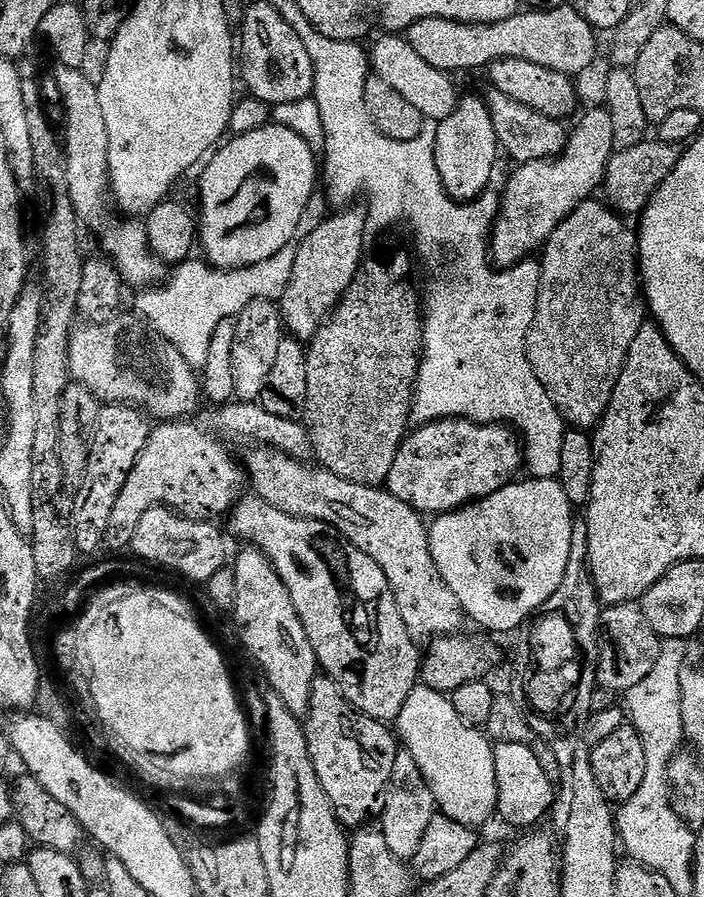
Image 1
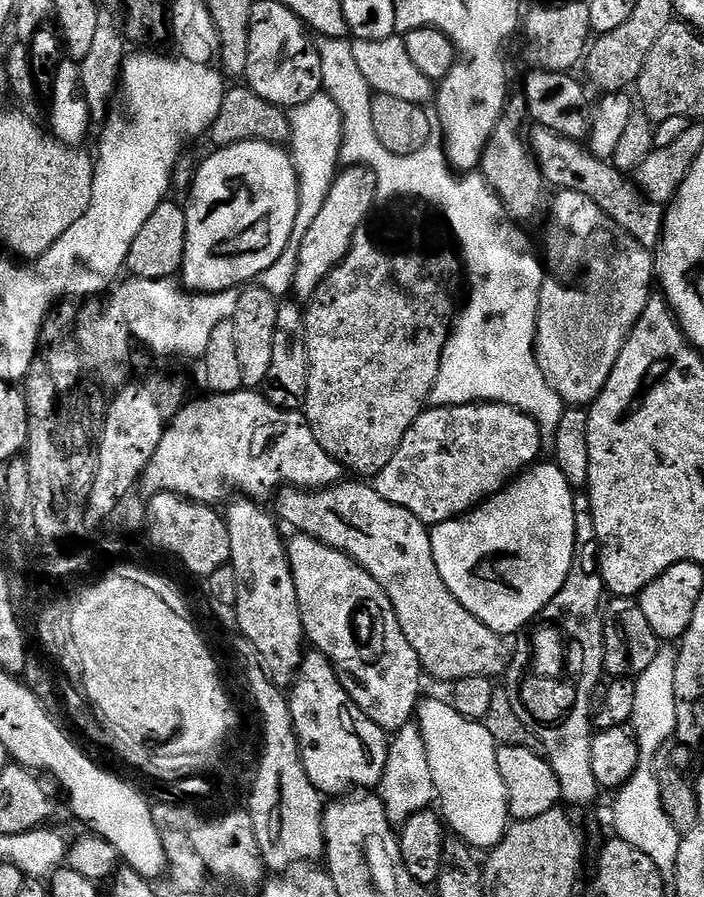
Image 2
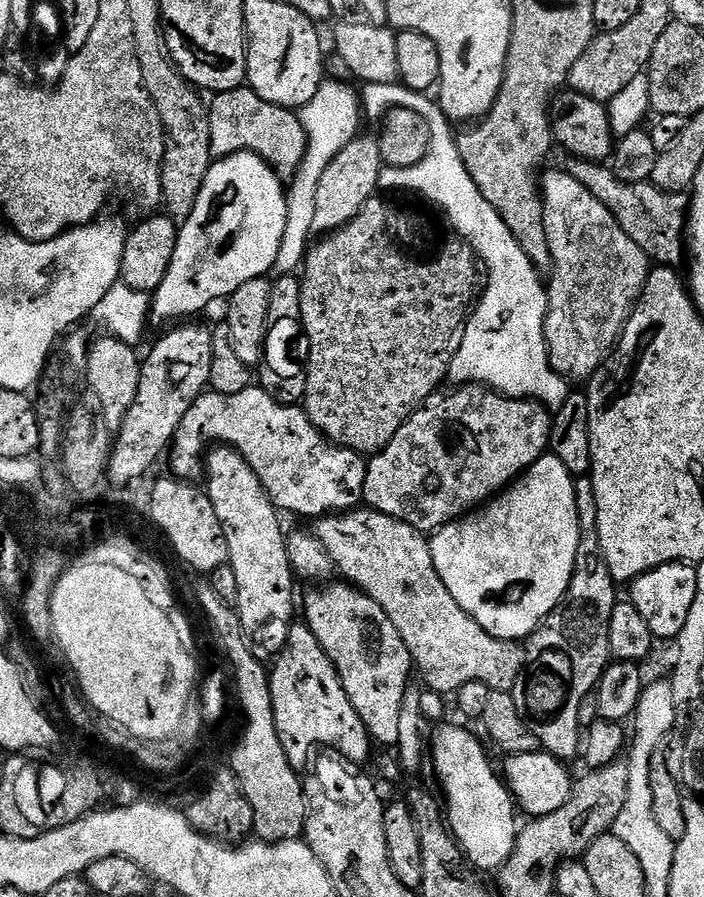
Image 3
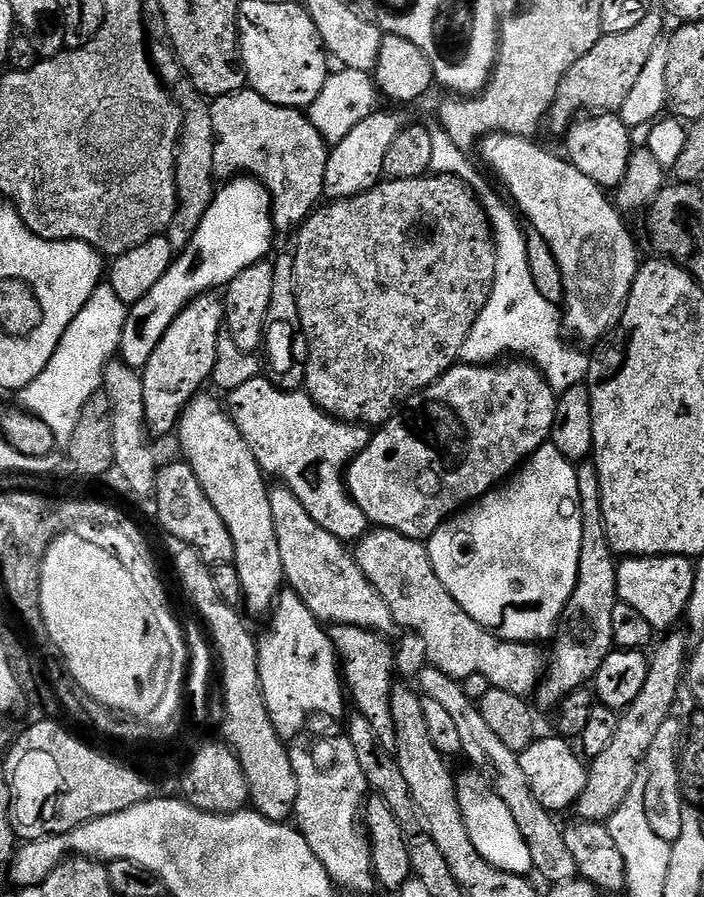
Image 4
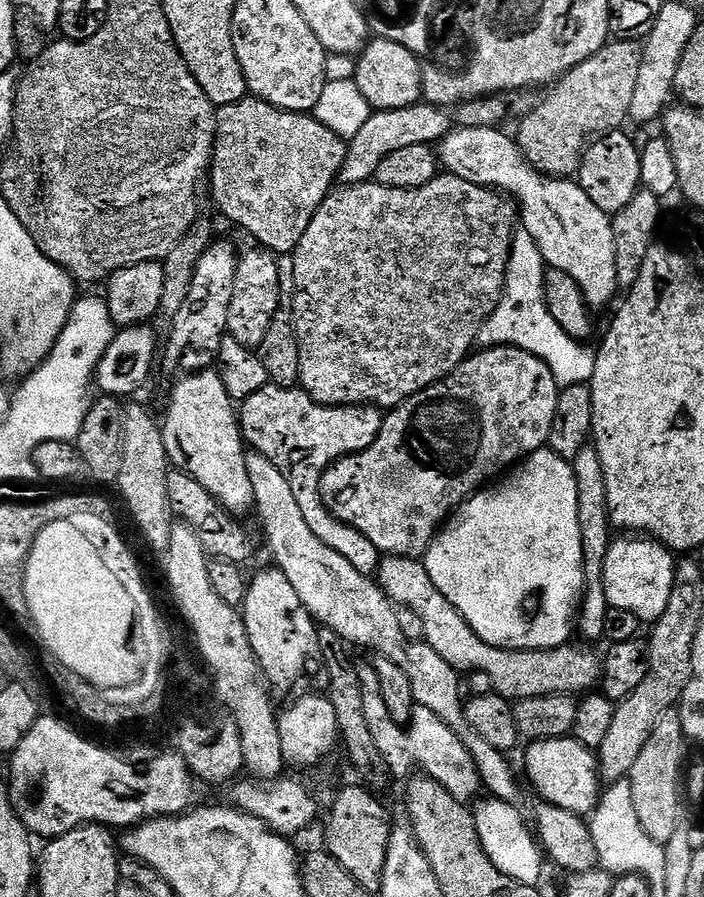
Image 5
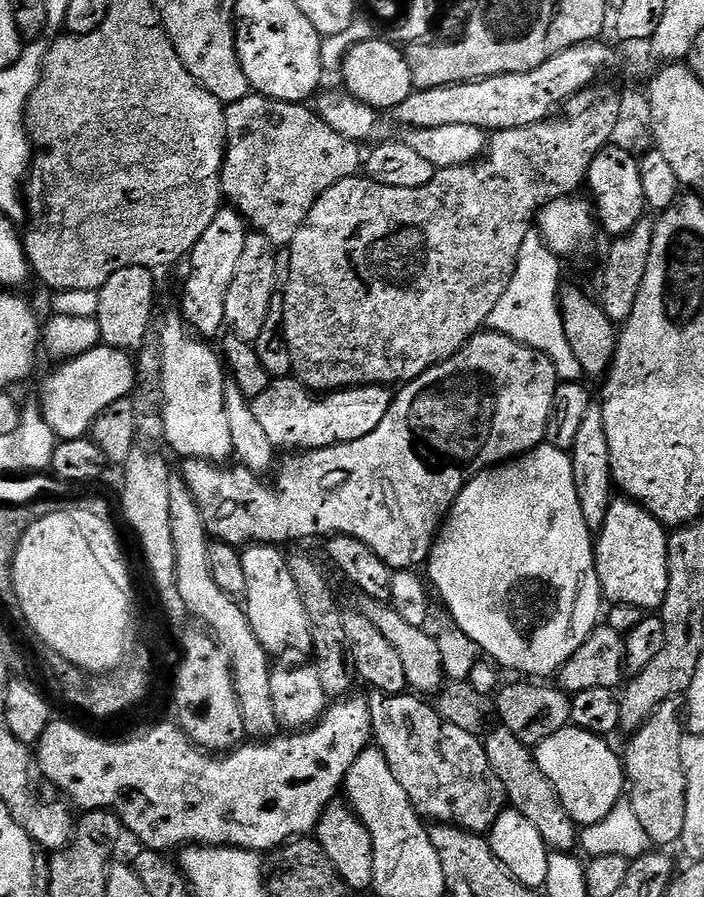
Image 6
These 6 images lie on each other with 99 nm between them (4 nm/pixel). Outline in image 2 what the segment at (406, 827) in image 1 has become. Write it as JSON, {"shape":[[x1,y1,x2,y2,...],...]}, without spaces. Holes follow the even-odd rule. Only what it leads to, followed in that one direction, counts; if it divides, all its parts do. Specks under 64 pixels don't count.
{"shape":[[419,723,402,726,391,737,386,770,380,779,378,795,384,802,388,820,393,826,402,826,419,812,429,811,433,807,437,799,434,774,430,774,430,758,426,754,426,742,422,738]]}

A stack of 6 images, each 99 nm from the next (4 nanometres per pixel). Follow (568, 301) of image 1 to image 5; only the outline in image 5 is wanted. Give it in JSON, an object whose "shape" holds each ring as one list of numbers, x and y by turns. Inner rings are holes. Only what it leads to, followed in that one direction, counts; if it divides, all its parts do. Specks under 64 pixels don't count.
{"shape":[[473,124,453,127,439,141,439,163,443,167,445,164,448,167,445,169,453,176,462,176,475,184,499,190,513,201,516,199,522,226,530,238,534,238,545,265,570,274,582,290,589,308,606,307,618,296,612,216,598,210,598,206,590,202,590,194,586,194,575,179,550,176,533,168,515,139,500,131,504,130]]}

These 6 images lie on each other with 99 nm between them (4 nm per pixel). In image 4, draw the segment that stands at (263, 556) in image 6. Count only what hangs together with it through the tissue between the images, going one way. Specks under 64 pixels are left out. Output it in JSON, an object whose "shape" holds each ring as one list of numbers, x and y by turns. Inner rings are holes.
{"shape":[[296,592,280,593,268,622,268,629,258,636,260,689,274,730,281,740,292,742,307,726,308,716,343,717,346,688,331,635]]}

